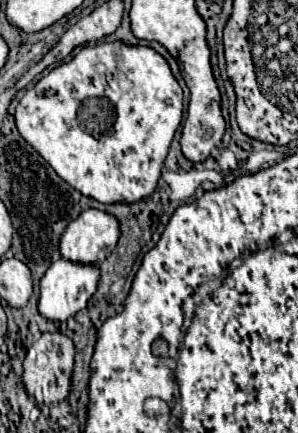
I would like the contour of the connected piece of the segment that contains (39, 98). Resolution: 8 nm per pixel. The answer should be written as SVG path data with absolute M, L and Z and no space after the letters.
M121 41L99 43L99 45L93 45L93 47L85 45L69 63L63 63L63 65L51 69L43 79L39 79L39 83L23 95L23 99L19 101L17 111L15 111L15 123L17 123L17 129L21 131L23 139L57 171L57 175L61 175L61 179L65 179L71 187L75 187L83 195L93 197L93 199L97 199L101 203L117 203L117 201L137 203L143 197L147 197L147 195L151 195L155 191L157 181L161 177L161 167L163 167L163 161L167 156L167 149L169 149L169 145L173 141L173 135L175 135L177 127L181 125L182 119L183 91L179 83L177 83L177 79L173 77L165 57L159 55L151 47L143 47L143 45L131 47L131 45L125 45Z

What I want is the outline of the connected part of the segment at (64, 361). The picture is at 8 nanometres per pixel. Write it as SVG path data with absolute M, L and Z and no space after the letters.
M43 333L29 349L23 361L23 385L37 403L59 403L69 395L69 383L73 373L75 347L73 341L63 333Z

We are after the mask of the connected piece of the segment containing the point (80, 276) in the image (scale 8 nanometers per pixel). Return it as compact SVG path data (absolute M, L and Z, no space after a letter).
M59 259L41 277L41 297L39 297L41 315L51 321L59 321L59 323L67 321L77 311L85 309L87 301L91 299L91 295L97 289L97 281L99 281L99 267L97 265L73 263L67 259Z

